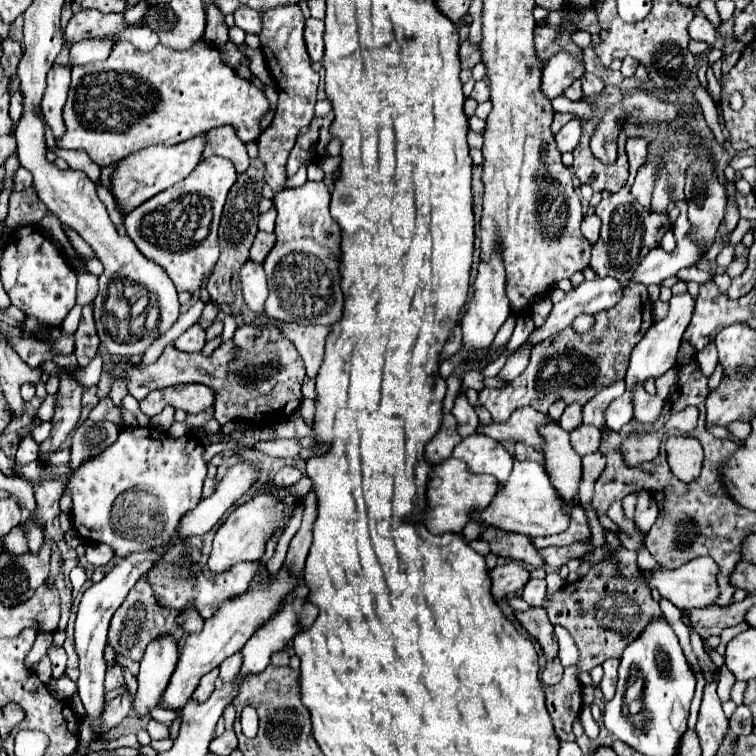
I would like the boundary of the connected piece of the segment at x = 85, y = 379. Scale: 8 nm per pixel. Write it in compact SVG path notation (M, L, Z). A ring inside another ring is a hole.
M97 353L97 357L87 365L87 367L77 367L73 371L73 377L83 385L83 387L97 387L99 377L101 377L101 355Z

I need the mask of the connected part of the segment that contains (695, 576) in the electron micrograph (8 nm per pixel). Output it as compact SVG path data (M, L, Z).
M697 557L685 567L675 571L657 569L653 571L651 581L645 581L649 587L657 587L661 597L667 597L679 609L711 607L719 599L717 587L717 563L709 557Z

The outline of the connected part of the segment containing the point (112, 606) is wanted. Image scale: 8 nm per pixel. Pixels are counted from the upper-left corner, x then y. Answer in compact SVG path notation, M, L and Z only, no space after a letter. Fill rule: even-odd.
M129 555L125 559L121 559L99 583L93 583L81 597L79 603L79 611L77 611L77 621L75 621L75 647L77 647L77 655L79 655L79 697L85 705L85 717L91 721L93 727L93 741L103 741L103 731L101 731L101 723L103 723L103 677L105 677L105 659L103 659L103 649L107 645L107 627L109 621L113 617L113 613L117 611L117 607L125 601L127 593L131 591L131 587L137 583L137 579L149 569L153 567L153 555Z

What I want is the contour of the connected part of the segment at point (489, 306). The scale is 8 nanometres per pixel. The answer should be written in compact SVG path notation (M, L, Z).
M491 259L489 263L483 263L481 261L479 273L477 273L477 279L475 279L475 295L469 301L467 311L465 311L465 315L461 319L463 347L455 355L451 355L449 359L445 359L441 363L439 375L447 379L457 365L461 365L461 363L467 361L467 357L471 353L485 351L491 345L491 341L495 339L495 335L501 329L501 325L507 321L507 317L509 317L509 299L505 295L505 269L501 267L501 259Z

